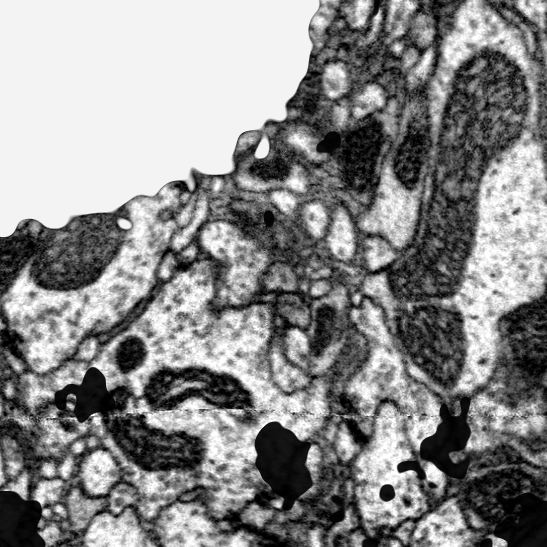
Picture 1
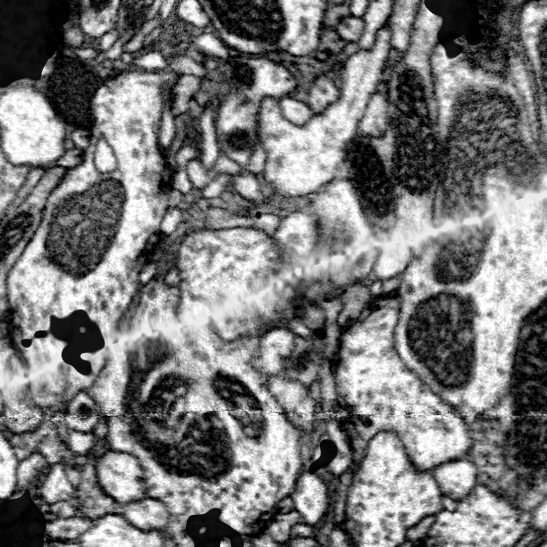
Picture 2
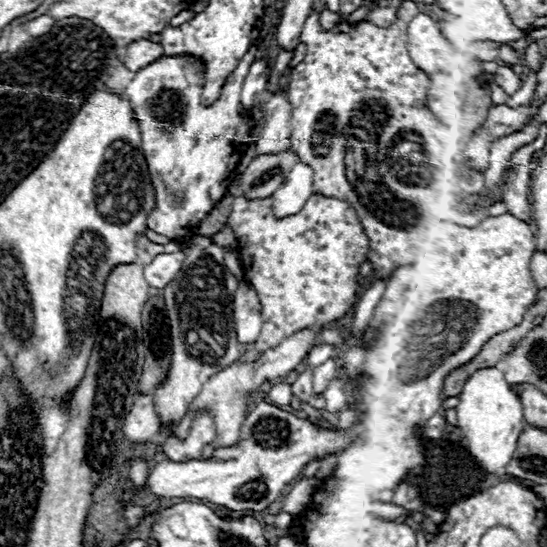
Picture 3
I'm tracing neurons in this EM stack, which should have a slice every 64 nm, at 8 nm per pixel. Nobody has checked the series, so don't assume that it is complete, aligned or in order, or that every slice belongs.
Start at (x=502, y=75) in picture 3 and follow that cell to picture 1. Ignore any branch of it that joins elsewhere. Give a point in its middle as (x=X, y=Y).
(x=45, y=492)

